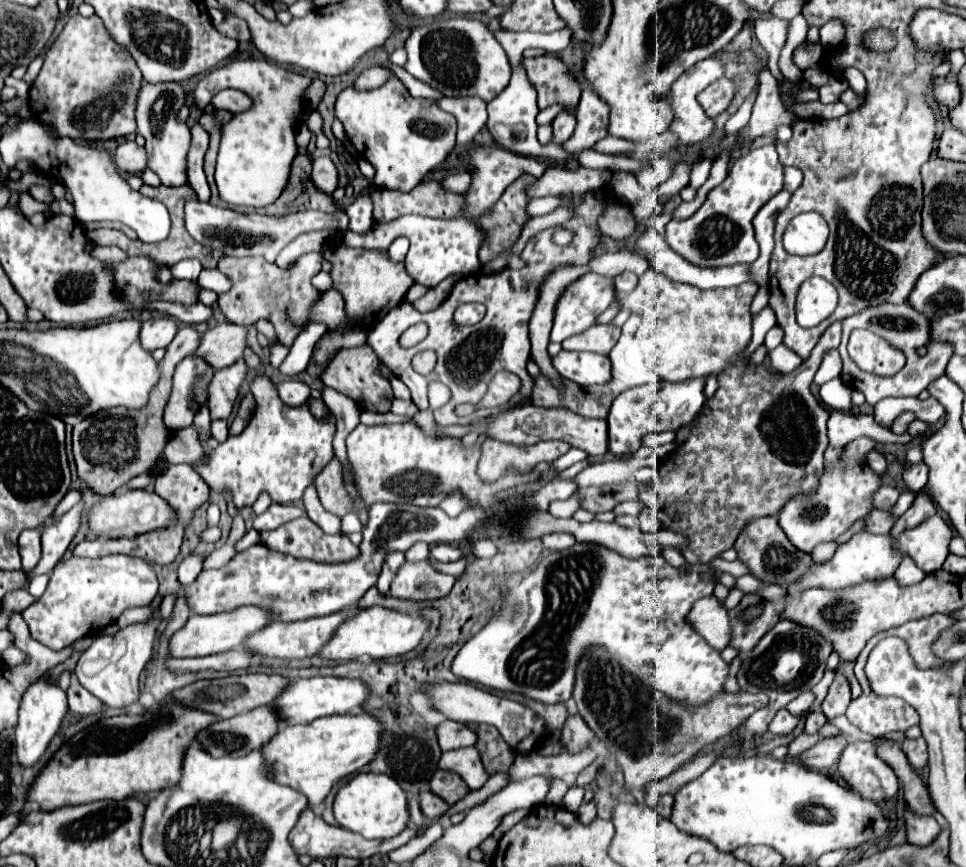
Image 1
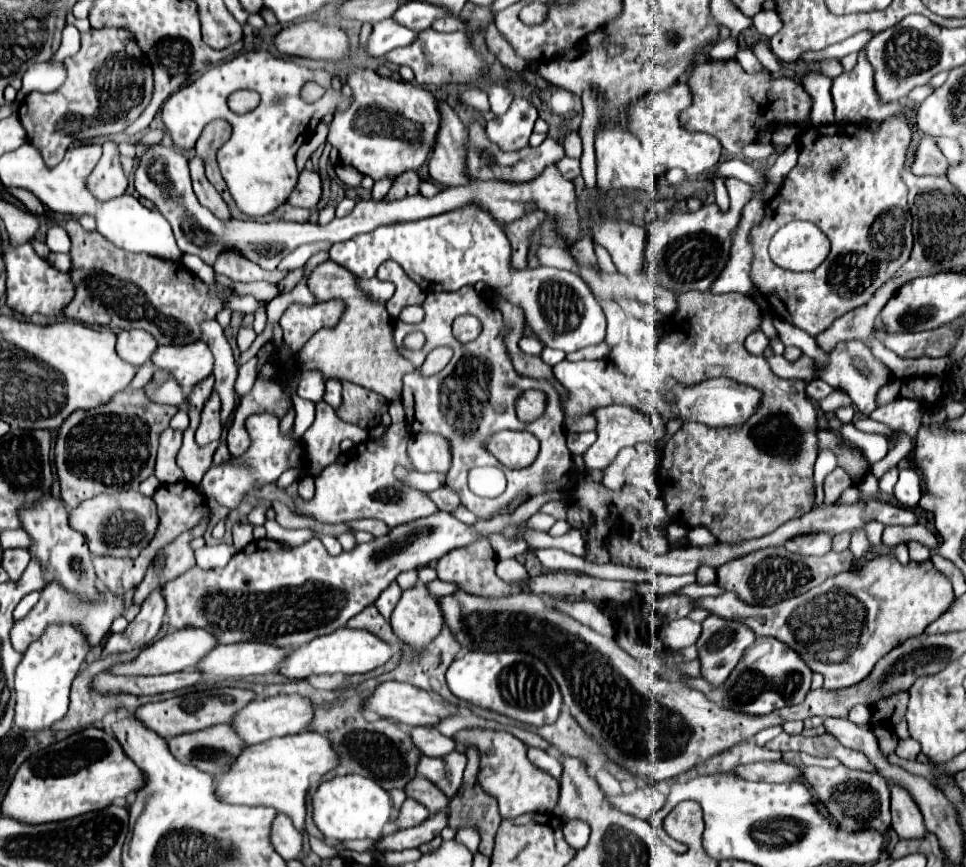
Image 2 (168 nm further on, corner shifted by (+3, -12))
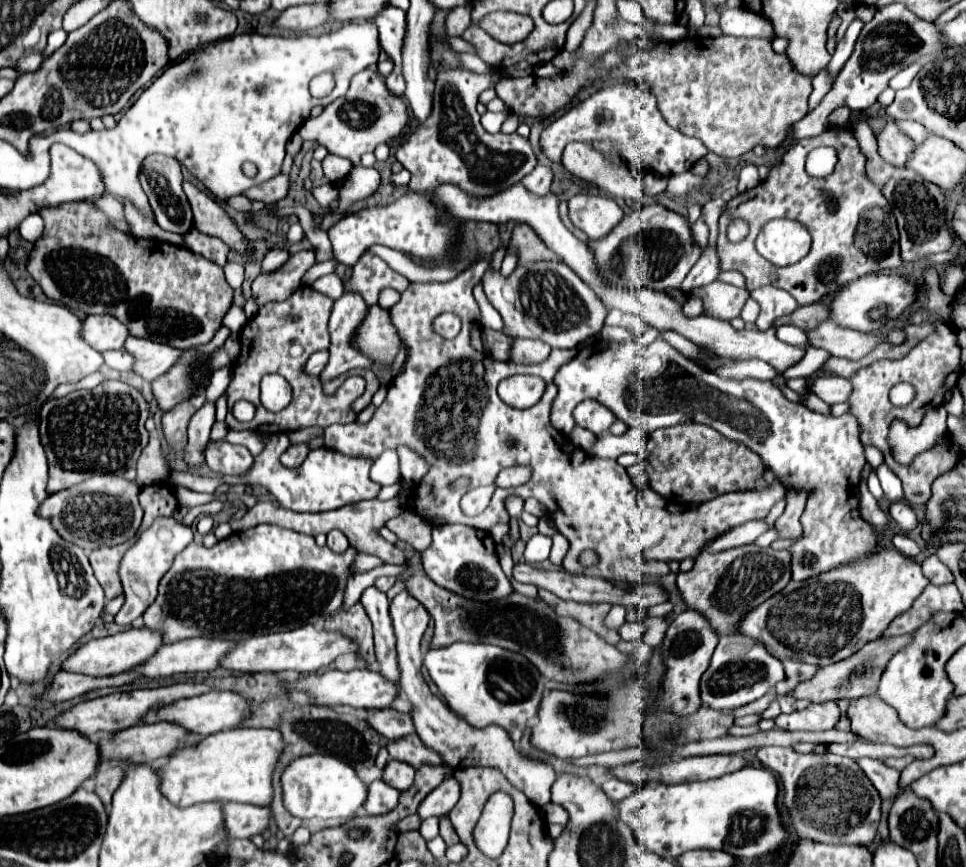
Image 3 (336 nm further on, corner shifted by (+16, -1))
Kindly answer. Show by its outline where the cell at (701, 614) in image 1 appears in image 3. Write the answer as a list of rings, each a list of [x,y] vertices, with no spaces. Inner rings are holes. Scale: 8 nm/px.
[[[624,623],[618,633],[624,641],[640,641],[640,637],[644,635],[644,627],[642,623]]]

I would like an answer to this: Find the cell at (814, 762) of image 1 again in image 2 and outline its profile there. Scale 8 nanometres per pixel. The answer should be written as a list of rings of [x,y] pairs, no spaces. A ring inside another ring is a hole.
[[[755,762],[747,766],[737,766],[733,770],[741,778],[759,782],[797,782],[801,780],[801,770],[797,764],[787,762]]]

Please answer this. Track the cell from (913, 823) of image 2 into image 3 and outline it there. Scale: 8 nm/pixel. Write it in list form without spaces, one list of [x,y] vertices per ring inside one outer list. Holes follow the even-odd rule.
[[[856,759],[858,767],[866,773],[866,777],[872,781],[872,785],[878,789],[882,799],[890,799],[890,797],[898,797],[900,795],[900,787],[898,787],[898,779],[900,773],[884,763],[880,763],[878,759]]]

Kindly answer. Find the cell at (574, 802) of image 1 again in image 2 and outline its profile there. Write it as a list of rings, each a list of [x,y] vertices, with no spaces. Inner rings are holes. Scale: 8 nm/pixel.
[[[641,786],[633,794],[613,796],[607,798],[607,802],[625,814],[649,820],[657,810],[661,810],[661,806],[665,804],[665,796],[659,790],[655,790],[655,786]]]

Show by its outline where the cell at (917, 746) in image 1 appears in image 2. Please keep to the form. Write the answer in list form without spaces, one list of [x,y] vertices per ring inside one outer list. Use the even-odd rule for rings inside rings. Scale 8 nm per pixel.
[[[907,738],[907,740],[899,740],[899,746],[895,750],[895,754],[903,760],[917,760],[917,756],[921,754],[921,746],[917,740]]]

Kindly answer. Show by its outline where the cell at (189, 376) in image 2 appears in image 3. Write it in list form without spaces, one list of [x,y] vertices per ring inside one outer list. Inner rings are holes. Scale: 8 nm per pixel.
[[[128,337],[124,349],[134,357],[132,371],[148,381],[164,375],[182,355],[182,351],[140,337]]]

